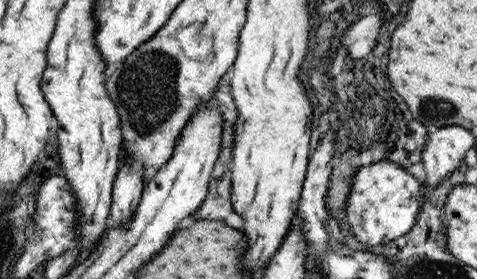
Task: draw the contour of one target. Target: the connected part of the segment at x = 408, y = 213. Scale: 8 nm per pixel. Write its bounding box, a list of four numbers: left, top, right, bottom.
[345,162,422,246]

